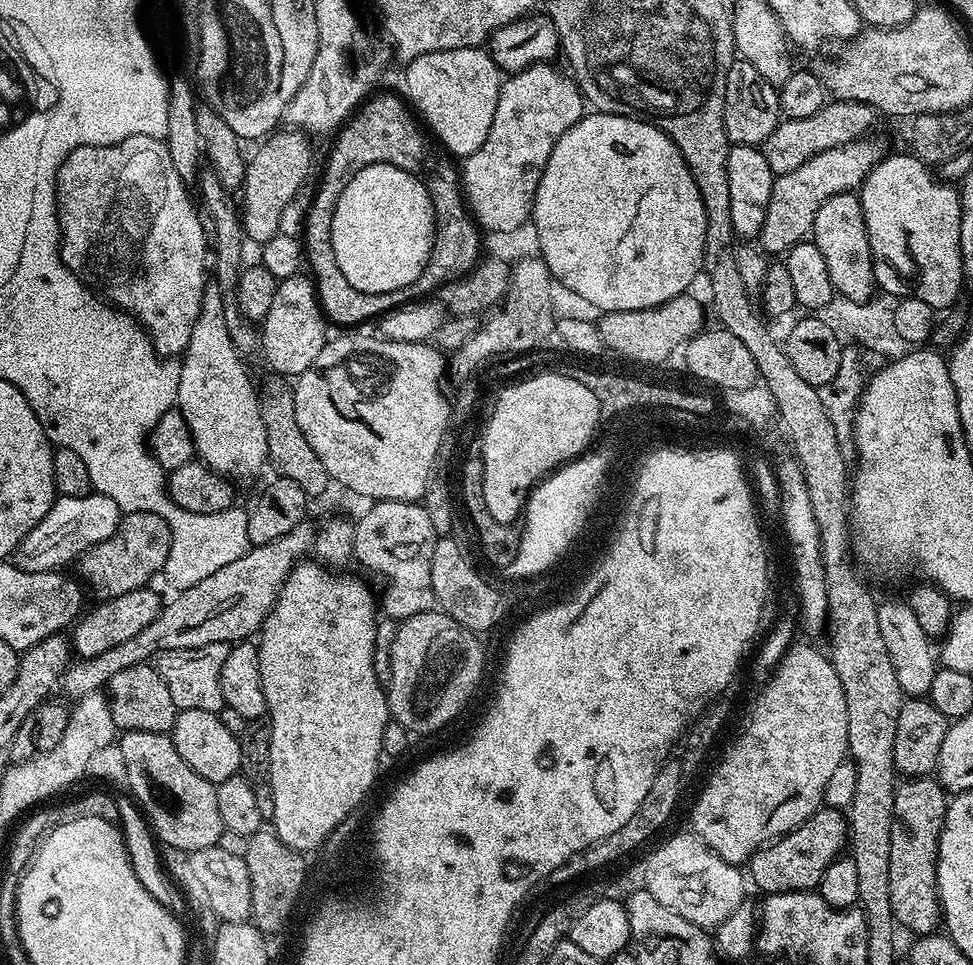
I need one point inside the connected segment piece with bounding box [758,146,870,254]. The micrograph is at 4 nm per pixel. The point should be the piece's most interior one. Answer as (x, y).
(795, 198)

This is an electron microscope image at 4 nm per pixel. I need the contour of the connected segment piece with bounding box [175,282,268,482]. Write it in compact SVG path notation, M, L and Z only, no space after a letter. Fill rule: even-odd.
M209 282L204 285L204 297L198 318L190 330L190 342L179 361L180 377L178 378L178 394L175 407L186 418L186 426L192 435L192 447L207 468L229 481L248 480L259 474L268 464L268 447L266 446L266 426L262 422L260 409L260 393L257 385L252 385L252 376L243 364L242 354L234 346L230 334L226 330L224 306L226 297L220 288Z

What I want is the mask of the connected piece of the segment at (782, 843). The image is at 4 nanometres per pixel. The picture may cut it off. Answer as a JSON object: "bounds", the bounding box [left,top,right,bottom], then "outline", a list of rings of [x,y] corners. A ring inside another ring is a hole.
{"bounds":[746,806,849,894],"outline":[[[822,806],[802,826],[798,826],[792,832],[781,836],[779,840],[772,841],[767,848],[760,849],[746,865],[747,875],[761,888],[761,893],[771,894],[774,892],[811,892],[819,889],[820,879],[825,871],[835,860],[840,859],[849,843],[848,817],[839,808]]]}

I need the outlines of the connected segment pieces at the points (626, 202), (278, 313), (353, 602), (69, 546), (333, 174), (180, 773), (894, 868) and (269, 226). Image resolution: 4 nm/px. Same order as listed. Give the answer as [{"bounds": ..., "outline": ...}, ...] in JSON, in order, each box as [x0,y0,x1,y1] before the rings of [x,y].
[{"bounds":[531,111,706,313],"outline":[[[589,111],[581,116],[580,121],[570,126],[558,138],[550,158],[546,162],[546,170],[540,179],[536,196],[532,200],[531,223],[536,223],[536,236],[540,239],[539,255],[546,262],[553,281],[564,288],[569,288],[580,300],[600,308],[601,313],[629,312],[656,308],[660,304],[670,302],[670,298],[683,296],[701,271],[704,262],[704,243],[706,242],[706,210],[702,206],[702,198],[698,194],[696,179],[682,158],[678,146],[660,128],[654,127],[635,116],[615,116],[613,112]]]},{"bounds":[258,274,330,378],"outline":[[[297,274],[277,283],[274,302],[270,302],[270,310],[266,310],[266,318],[258,328],[258,348],[264,351],[264,360],[275,375],[295,378],[322,354],[330,339],[327,327],[315,284],[307,275]]]},{"bounds":[258,562,390,854],"outline":[[[301,562],[292,569],[286,582],[280,588],[271,614],[265,618],[264,627],[258,633],[262,694],[266,694],[266,702],[268,703],[266,719],[272,726],[268,767],[266,769],[266,783],[274,794],[274,814],[270,824],[276,837],[283,844],[290,846],[290,850],[301,854],[309,854],[308,852],[314,851],[316,847],[320,848],[333,830],[346,817],[357,811],[355,808],[363,802],[364,795],[371,790],[372,783],[376,780],[376,771],[380,768],[380,760],[382,761],[382,730],[386,730],[386,726],[390,723],[386,688],[374,674],[374,638],[376,637],[378,619],[377,597],[374,592],[372,596],[371,590],[356,576],[340,576],[344,574],[337,574],[319,562],[308,563]]]},{"bounds":[14,491,122,572],"outline":[[[93,491],[89,496],[70,498],[57,495],[50,506],[46,518],[22,538],[16,547],[14,563],[17,568],[27,572],[54,572],[63,569],[63,564],[79,561],[86,550],[98,546],[98,542],[106,542],[110,534],[118,530],[122,513],[114,498],[106,498],[102,493]]]},{"bounds":[307,96,424,216],"outline":[[[380,96],[377,100],[370,100],[335,133],[336,141],[328,152],[320,185],[307,201],[307,212],[326,208],[330,210],[330,216],[334,216],[338,198],[342,198],[342,190],[346,190],[350,178],[354,178],[354,174],[358,174],[358,170],[362,170],[367,164],[389,164],[409,170],[420,170],[416,168],[423,166],[424,136],[420,133],[421,125],[414,119],[409,105],[396,96]]]},{"bounds":[118,730,225,854],"outline":[[[134,730],[123,733],[119,737],[118,747],[125,762],[123,779],[132,787],[131,795],[142,809],[155,839],[161,845],[168,844],[164,846],[180,854],[215,848],[219,845],[220,836],[225,830],[222,826],[222,818],[218,814],[216,785],[210,783],[206,778],[202,778],[202,774],[194,774],[194,770],[190,770],[190,766],[186,766],[182,754],[178,754],[178,750],[174,750],[171,735],[150,730]]]},{"bounds":[890,775,949,936],"outline":[[[931,775],[905,779],[896,789],[890,838],[890,906],[897,925],[909,928],[916,936],[935,933],[942,924],[940,896],[936,893],[936,855],[949,799],[939,779]]]},{"bounds":[238,130,312,246],"outline":[[[300,130],[280,131],[273,131],[259,145],[261,148],[253,154],[252,160],[250,156],[244,169],[244,197],[239,198],[238,209],[245,237],[256,246],[263,246],[279,232],[282,210],[299,197],[296,195],[312,168],[312,144],[308,141],[311,139]]]}]

